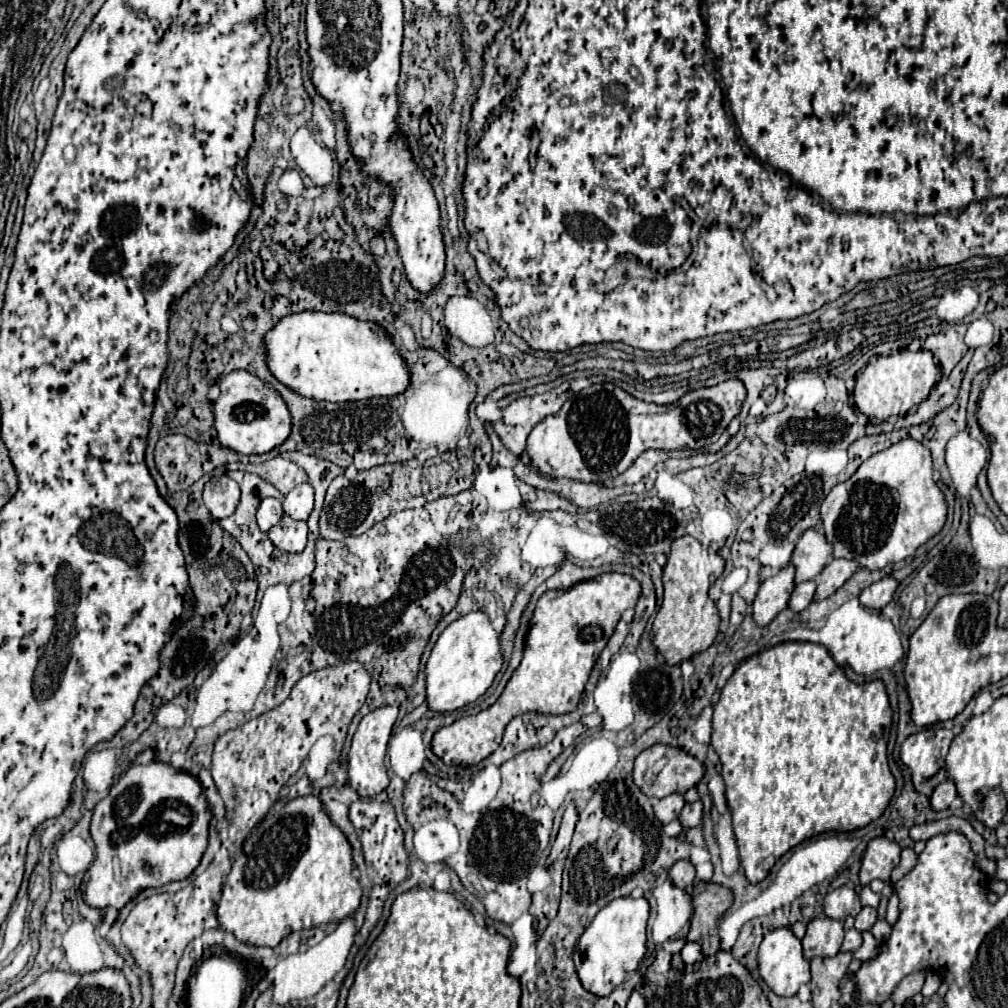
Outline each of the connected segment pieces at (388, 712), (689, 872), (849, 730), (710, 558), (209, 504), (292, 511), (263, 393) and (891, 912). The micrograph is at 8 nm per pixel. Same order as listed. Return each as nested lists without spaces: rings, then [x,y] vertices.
[[[394,705],[378,707],[374,711],[370,711],[366,717],[362,717],[362,721],[352,737],[352,745],[350,745],[348,759],[346,759],[346,771],[348,771],[348,785],[360,797],[374,797],[388,787],[388,773],[386,773],[384,759],[386,759],[386,747],[388,747],[388,739],[390,739],[392,727],[396,723],[396,717],[398,717],[398,707],[394,707]]]
[[[688,859],[676,861],[676,863],[668,869],[668,877],[670,877],[670,881],[672,881],[678,889],[690,887],[690,885],[694,883],[694,875],[696,875],[694,865],[692,865]]]
[[[788,641],[788,643],[774,645],[774,647],[758,653],[758,657],[746,659],[732,673],[726,687],[722,689],[722,695],[720,695],[720,701],[716,703],[716,709],[714,709],[712,747],[720,759],[720,765],[722,765],[720,775],[724,779],[724,787],[726,787],[724,795],[726,795],[726,803],[728,803],[730,815],[732,815],[732,829],[734,829],[734,837],[738,843],[742,869],[752,885],[764,881],[766,875],[770,873],[770,869],[774,867],[774,863],[786,851],[796,847],[798,843],[802,843],[814,835],[826,833],[826,831],[854,831],[854,829],[866,827],[868,823],[876,821],[884,813],[884,809],[888,807],[888,803],[894,795],[894,789],[896,789],[896,781],[888,769],[888,759],[886,759],[886,743],[888,743],[890,725],[892,725],[892,711],[890,711],[884,683],[872,681],[866,685],[854,685],[852,681],[846,679],[844,671],[834,663],[828,649],[824,649],[824,645],[818,645],[818,643]]]
[[[684,535],[672,541],[668,563],[664,565],[664,601],[652,623],[651,640],[664,655],[668,665],[678,665],[692,655],[706,651],[718,633],[718,609],[708,599],[708,587],[724,571],[724,559],[716,553],[710,555],[692,535]]]
[[[226,475],[212,477],[202,493],[204,505],[214,519],[230,517],[240,501],[240,487]]]
[[[308,483],[296,485],[282,501],[282,509],[288,517],[296,521],[306,521],[314,507],[314,489]]]
[[[232,371],[220,381],[220,397],[212,403],[214,429],[220,445],[238,453],[268,453],[288,439],[292,419],[284,399],[272,385],[248,371]]]
[[[892,893],[890,895],[890,901],[888,901],[888,913],[886,913],[886,921],[890,925],[894,925],[898,921],[898,915],[900,915],[900,909],[898,909],[898,895]]]

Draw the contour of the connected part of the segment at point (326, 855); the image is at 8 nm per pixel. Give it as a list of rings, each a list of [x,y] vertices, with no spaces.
[[[316,797],[292,799],[244,841],[244,855],[234,861],[218,901],[218,929],[232,933],[238,941],[248,945],[276,947],[292,931],[344,921],[356,913],[362,895],[362,889],[352,875],[352,867],[350,843],[344,833],[328,821],[328,815],[320,809],[320,801],[316,801]]]

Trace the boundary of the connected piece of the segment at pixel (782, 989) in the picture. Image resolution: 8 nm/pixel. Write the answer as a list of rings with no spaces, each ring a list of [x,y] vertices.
[[[778,927],[764,935],[758,949],[758,967],[760,967],[760,977],[780,997],[796,995],[800,985],[810,981],[810,963],[802,955],[800,939],[788,927]]]

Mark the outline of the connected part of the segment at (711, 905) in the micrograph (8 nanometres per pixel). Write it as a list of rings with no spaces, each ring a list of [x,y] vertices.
[[[710,881],[698,883],[692,887],[692,905],[694,911],[686,941],[698,943],[704,955],[712,955],[718,951],[718,921],[732,905],[732,893]]]

